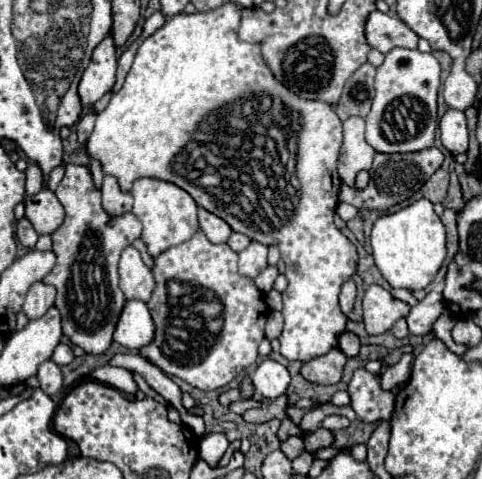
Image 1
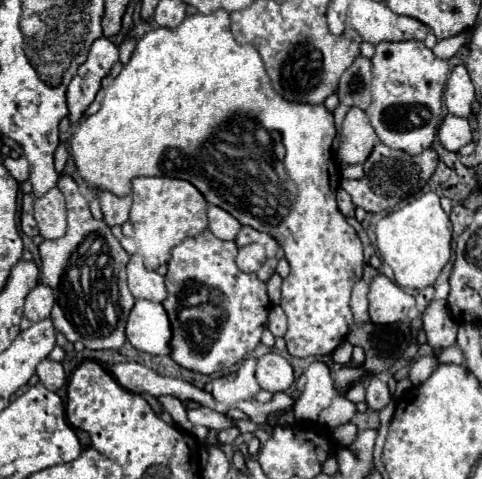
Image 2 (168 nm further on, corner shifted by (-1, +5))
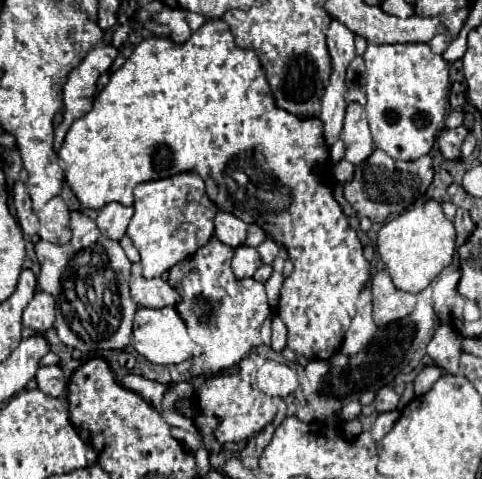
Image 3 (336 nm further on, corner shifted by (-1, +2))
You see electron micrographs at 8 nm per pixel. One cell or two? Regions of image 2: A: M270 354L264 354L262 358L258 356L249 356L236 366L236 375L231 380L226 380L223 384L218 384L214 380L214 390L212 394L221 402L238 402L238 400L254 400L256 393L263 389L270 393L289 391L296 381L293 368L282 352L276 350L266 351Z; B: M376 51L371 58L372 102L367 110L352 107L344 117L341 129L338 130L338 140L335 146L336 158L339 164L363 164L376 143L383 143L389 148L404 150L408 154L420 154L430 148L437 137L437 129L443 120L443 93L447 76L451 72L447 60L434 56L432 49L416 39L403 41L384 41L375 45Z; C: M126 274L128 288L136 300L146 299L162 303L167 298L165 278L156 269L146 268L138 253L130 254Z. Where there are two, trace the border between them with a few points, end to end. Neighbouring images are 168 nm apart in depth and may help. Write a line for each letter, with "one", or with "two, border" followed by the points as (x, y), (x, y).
A: two, border (256, 356), (254, 376), (260, 389)
B: two, border (365, 110), (369, 123), (380, 141)
C: one

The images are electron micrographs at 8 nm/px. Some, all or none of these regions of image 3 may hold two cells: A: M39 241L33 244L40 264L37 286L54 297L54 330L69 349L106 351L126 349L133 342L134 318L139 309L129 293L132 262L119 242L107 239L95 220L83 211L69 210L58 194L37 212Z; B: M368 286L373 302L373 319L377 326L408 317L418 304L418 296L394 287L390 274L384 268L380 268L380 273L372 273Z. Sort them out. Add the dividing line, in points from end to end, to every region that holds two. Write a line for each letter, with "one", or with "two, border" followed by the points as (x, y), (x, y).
A: two, border (70, 211), (68, 225), (71, 236), (67, 242), (57, 244), (48, 240), (39, 240)
B: one

